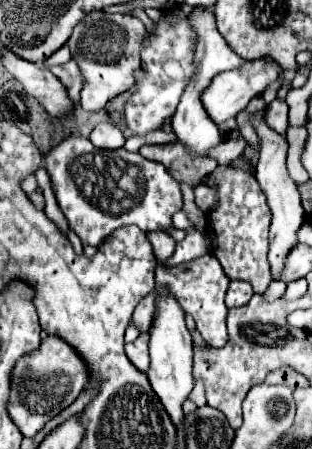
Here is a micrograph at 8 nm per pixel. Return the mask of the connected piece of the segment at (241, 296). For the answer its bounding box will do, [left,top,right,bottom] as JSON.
[227,281,253,307]

